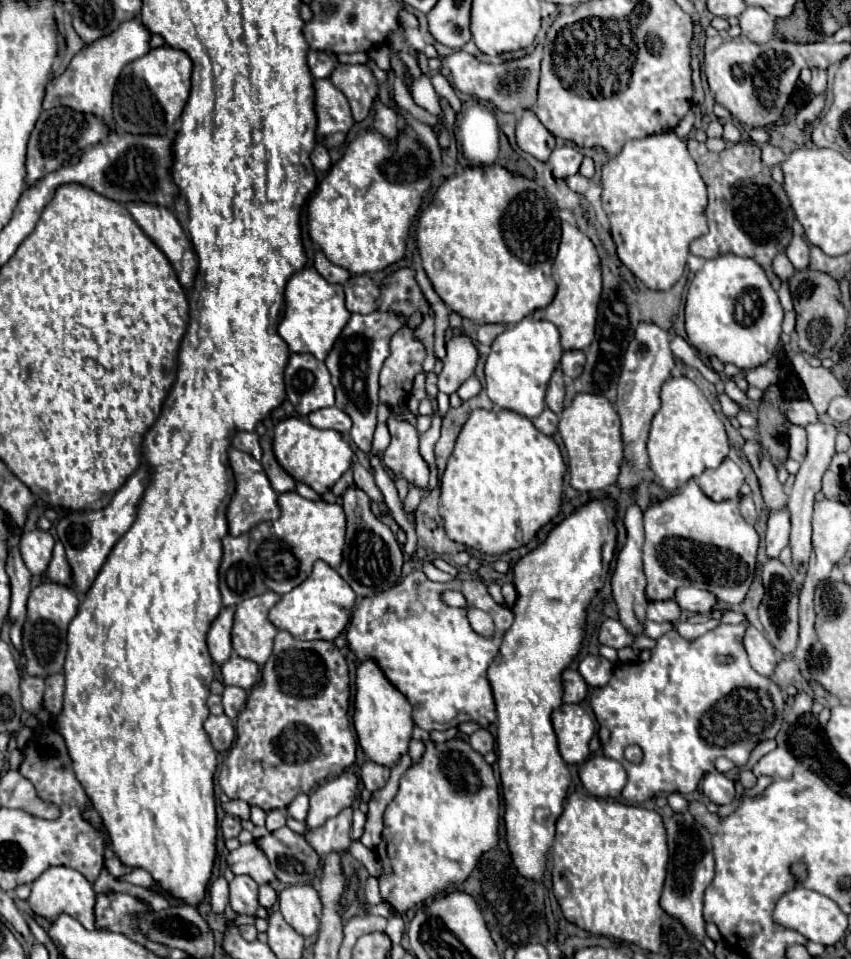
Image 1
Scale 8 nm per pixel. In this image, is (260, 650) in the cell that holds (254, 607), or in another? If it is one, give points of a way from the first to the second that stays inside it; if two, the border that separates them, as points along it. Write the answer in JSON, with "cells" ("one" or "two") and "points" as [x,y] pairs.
{"cells":"one","points":[[260,630]]}

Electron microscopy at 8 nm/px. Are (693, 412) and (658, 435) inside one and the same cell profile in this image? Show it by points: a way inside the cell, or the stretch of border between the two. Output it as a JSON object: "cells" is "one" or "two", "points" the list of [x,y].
{"cells":"one","points":[[660,435]]}

